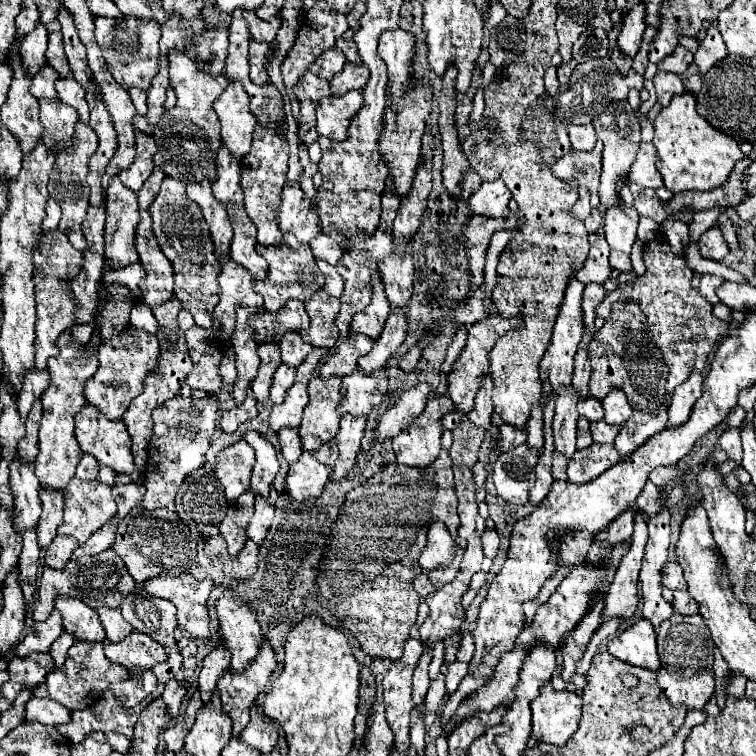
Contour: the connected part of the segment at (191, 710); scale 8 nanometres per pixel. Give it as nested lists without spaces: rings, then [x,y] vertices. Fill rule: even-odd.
[[[195,692],[193,698],[189,700],[189,706],[187,706],[185,714],[181,716],[181,720],[165,732],[167,752],[179,752],[179,750],[183,748],[183,738],[189,734],[189,728],[193,726],[193,716],[197,714],[197,710],[199,710],[201,706],[203,706],[203,704],[201,704],[201,698],[199,698],[199,692]]]

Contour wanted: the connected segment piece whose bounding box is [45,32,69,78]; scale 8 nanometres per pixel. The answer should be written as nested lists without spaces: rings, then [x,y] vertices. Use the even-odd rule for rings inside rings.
[[[61,32],[49,34],[49,48],[47,48],[45,56],[47,56],[47,64],[51,68],[55,68],[61,74],[61,78],[65,78],[69,74],[69,62],[65,60],[65,52],[63,52],[63,44],[61,44]]]

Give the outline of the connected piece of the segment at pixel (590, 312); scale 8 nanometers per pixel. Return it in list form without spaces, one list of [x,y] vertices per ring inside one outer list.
[[[587,284],[583,292],[583,328],[585,332],[595,332],[595,308],[603,302],[605,290],[601,284]]]

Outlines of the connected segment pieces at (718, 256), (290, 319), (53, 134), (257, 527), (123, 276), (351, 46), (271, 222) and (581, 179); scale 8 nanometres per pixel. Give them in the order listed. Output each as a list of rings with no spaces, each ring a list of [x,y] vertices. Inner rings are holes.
[[[717,226],[709,228],[701,238],[699,238],[699,250],[705,258],[713,258],[713,260],[723,260],[725,258],[725,238],[721,236],[721,230]]]
[[[289,300],[279,312],[257,312],[249,316],[249,328],[253,332],[253,340],[257,344],[273,340],[279,342],[285,332],[299,332],[303,328],[309,328],[309,316],[305,312],[303,302]]]
[[[41,100],[39,104],[41,104],[39,120],[43,126],[43,144],[53,152],[53,156],[57,156],[57,152],[61,152],[61,148],[65,148],[65,144],[69,144],[69,140],[73,138],[73,128],[79,116],[77,112],[73,112],[71,106],[59,100],[57,102]]]
[[[271,488],[271,498],[255,498],[255,512],[247,526],[247,538],[253,540],[257,546],[261,544],[261,540],[265,540],[271,520],[275,516],[275,498],[277,492],[273,488]]]
[[[105,262],[105,268],[103,268],[103,284],[105,288],[113,286],[113,284],[123,284],[129,288],[129,292],[133,294],[133,298],[129,298],[133,304],[137,304],[141,300],[141,292],[137,292],[139,288],[139,282],[145,278],[145,270],[141,268],[139,262],[133,262],[125,268],[113,268],[113,264]]]
[[[347,30],[347,32],[335,42],[335,46],[345,54],[347,62],[351,62],[351,64],[353,64],[353,62],[355,62],[355,64],[361,64],[357,46],[355,46],[355,42],[353,42],[353,30]]]
[[[255,128],[251,152],[241,160],[241,188],[245,196],[245,210],[253,224],[257,226],[257,242],[263,246],[279,246],[281,244],[281,230],[277,228],[277,204],[281,204],[281,188],[285,184],[287,174],[287,158],[289,158],[289,144],[285,136],[273,134],[265,128]]]
[[[601,140],[591,152],[577,152],[569,150],[561,160],[552,167],[553,174],[573,186],[587,186],[591,192],[591,208],[599,206],[597,186],[599,186],[599,172],[601,172]]]

